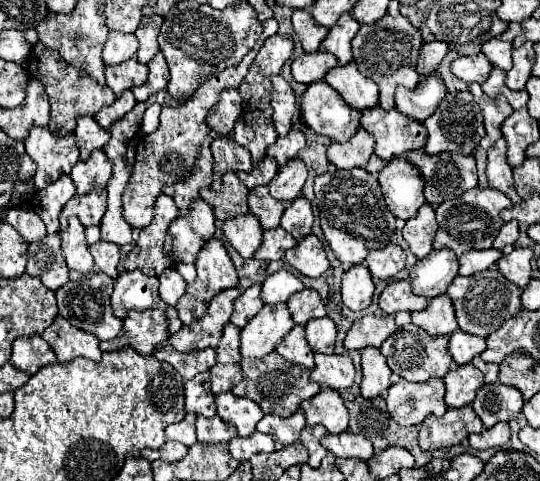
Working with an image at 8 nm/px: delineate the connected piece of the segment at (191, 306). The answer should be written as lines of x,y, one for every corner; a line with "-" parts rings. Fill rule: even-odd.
211,239
211,243
205,243
205,247
201,249
201,255
197,255
195,267
197,267
197,279
187,285
185,295
179,299
179,303
175,307
177,313
179,313
179,319
183,321
183,325
191,325
193,321
201,319
207,313
209,301
213,299
213,295
217,295
223,289
231,289
231,287
239,285
235,265
233,265
231,257
227,255
227,251
225,251
225,247
219,239

